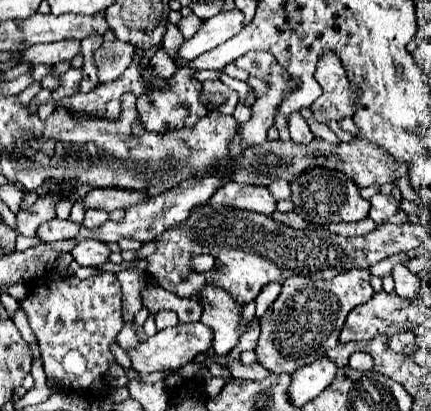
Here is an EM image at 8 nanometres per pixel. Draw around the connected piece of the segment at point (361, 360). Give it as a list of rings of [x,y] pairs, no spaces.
[[[353,352],[353,356],[349,358],[349,366],[355,370],[371,370],[373,358],[366,352]]]

